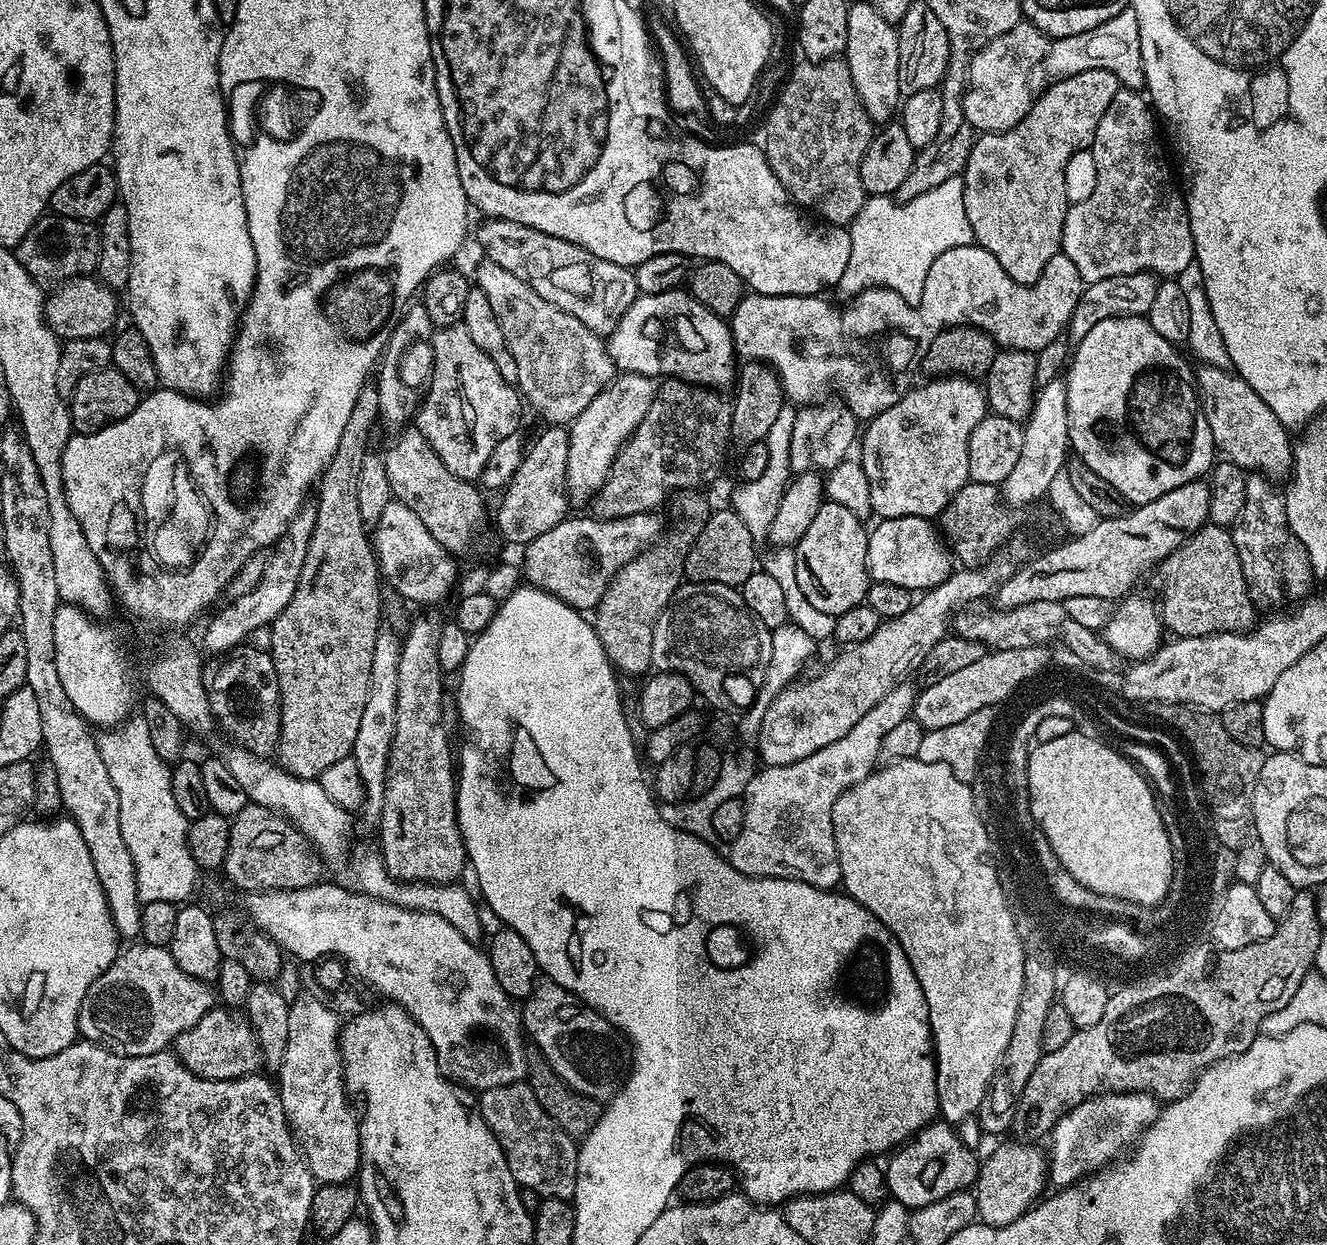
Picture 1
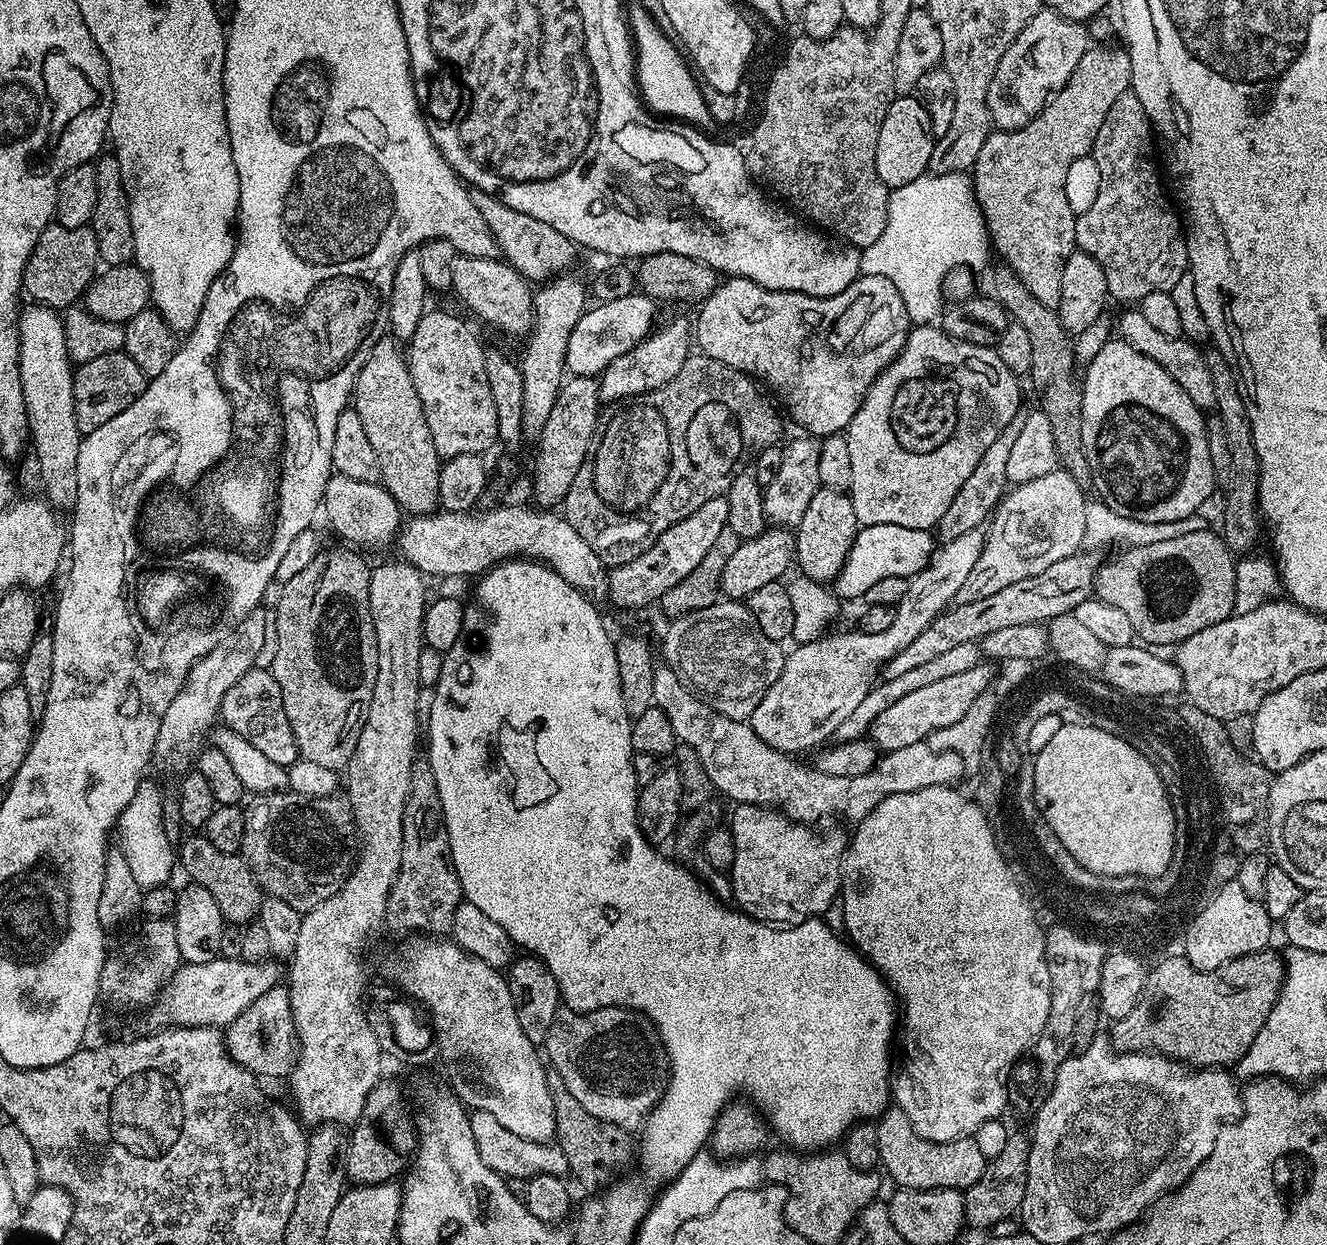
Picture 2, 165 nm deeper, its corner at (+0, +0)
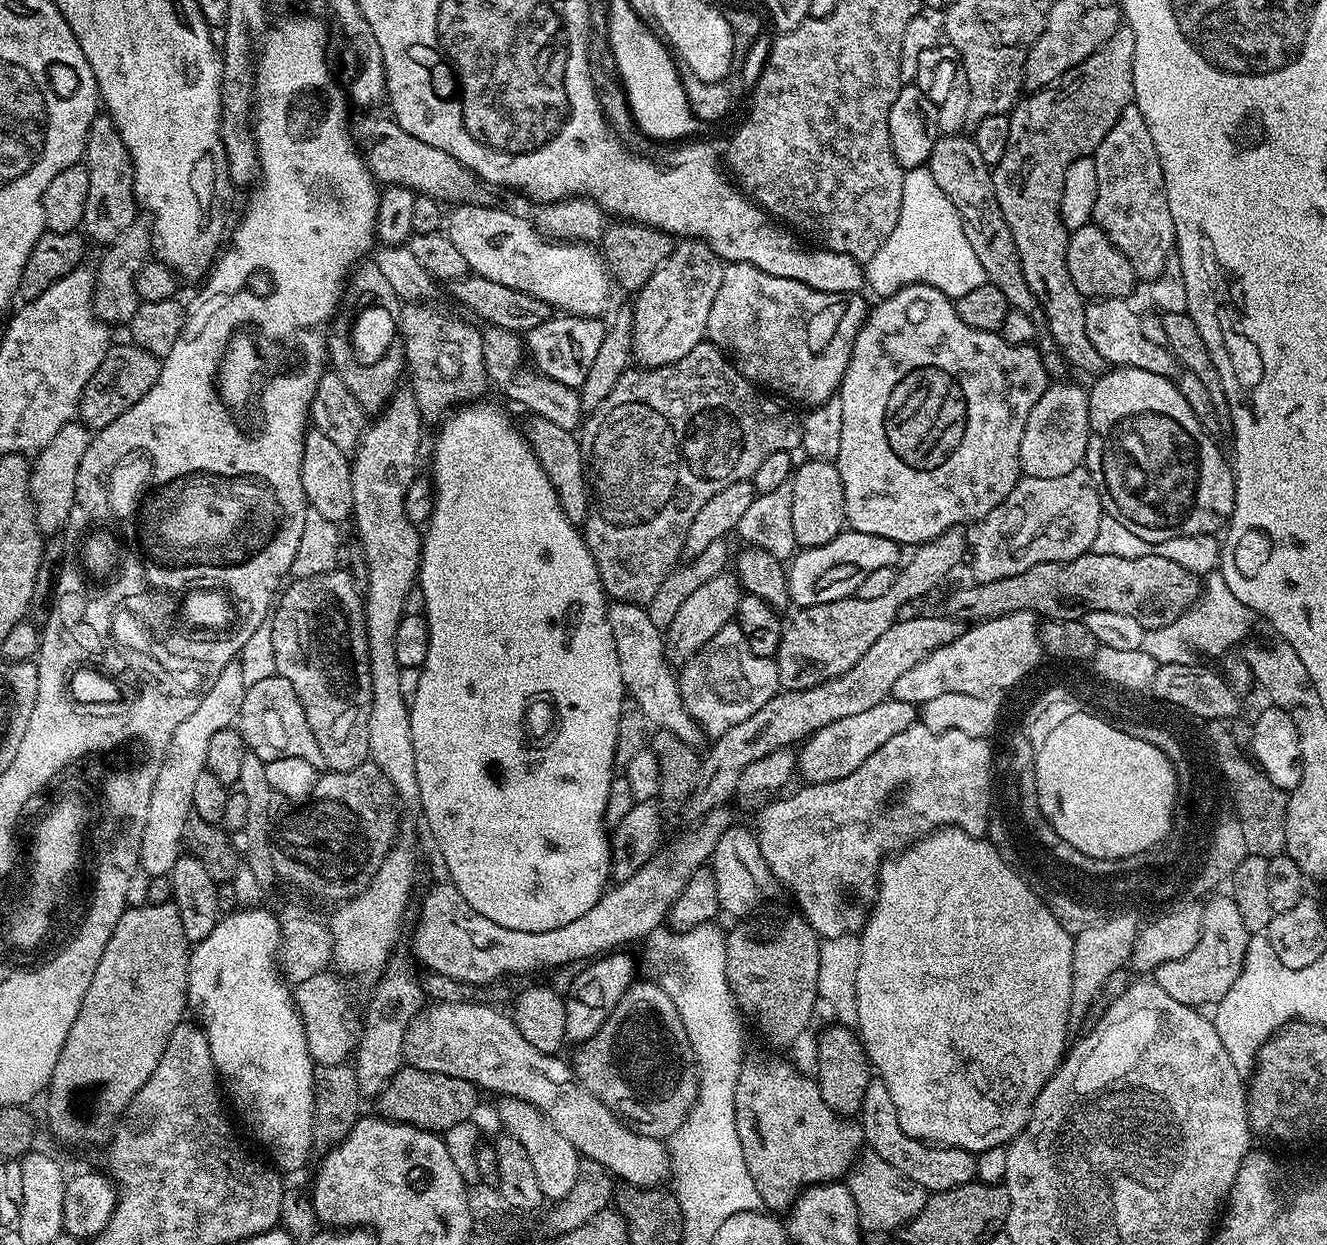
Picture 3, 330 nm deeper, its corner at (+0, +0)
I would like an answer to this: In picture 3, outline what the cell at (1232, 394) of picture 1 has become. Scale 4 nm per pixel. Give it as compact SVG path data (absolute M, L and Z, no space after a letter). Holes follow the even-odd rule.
M1105 296L1085 303L1086 338L1090 338L1094 350L1102 354L1105 365L1150 370L1154 374L1162 374L1169 378L1175 377L1178 372L1175 356L1165 345L1142 338L1141 313L1135 312L1128 303L1127 299L1119 296Z

